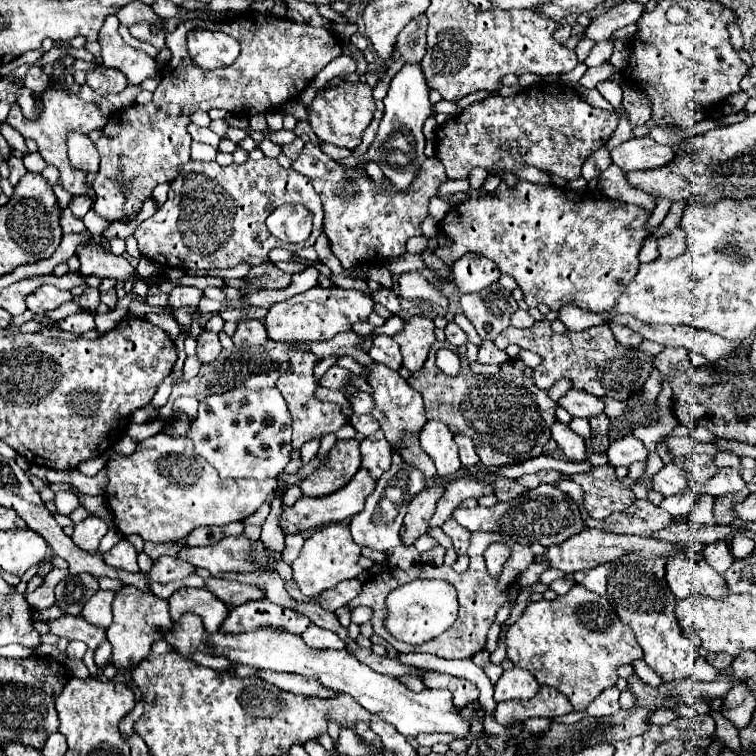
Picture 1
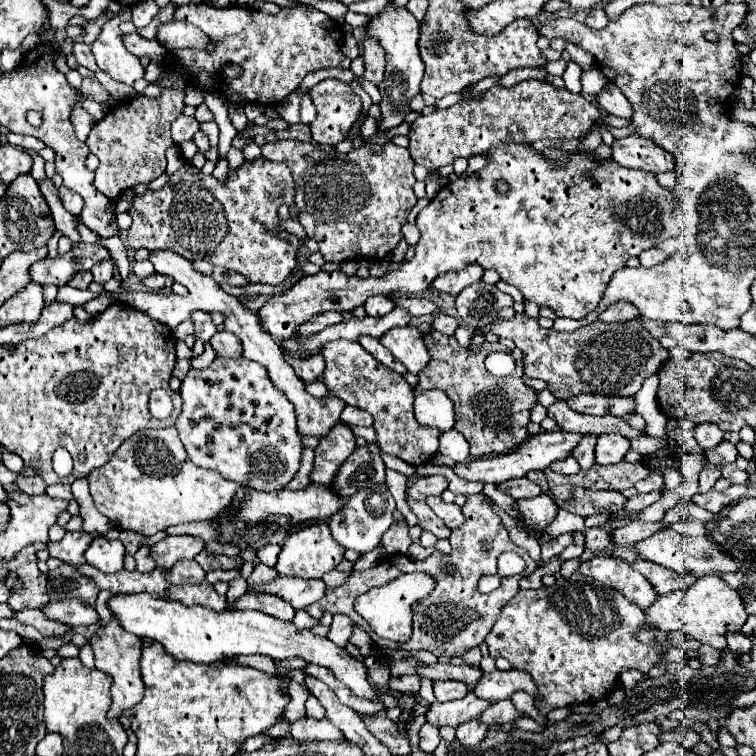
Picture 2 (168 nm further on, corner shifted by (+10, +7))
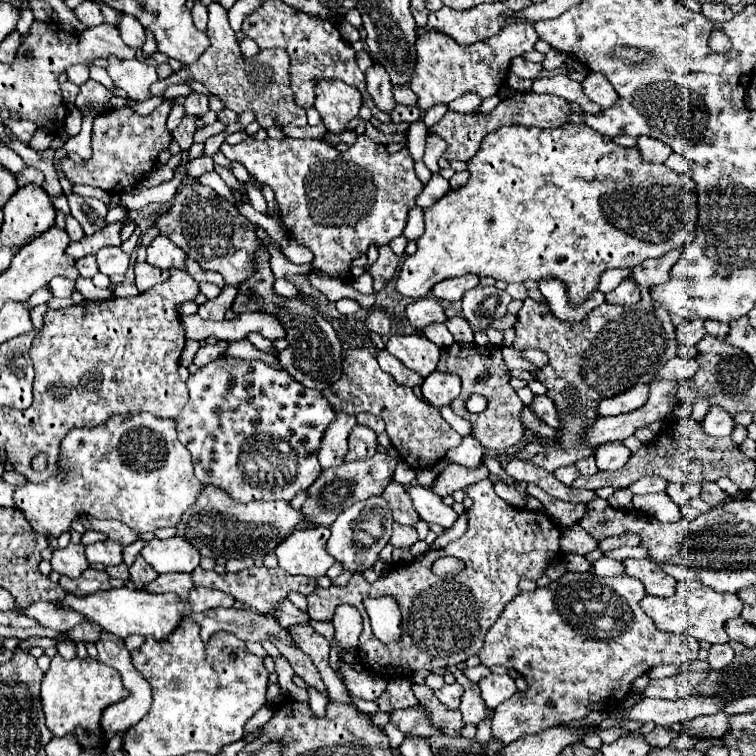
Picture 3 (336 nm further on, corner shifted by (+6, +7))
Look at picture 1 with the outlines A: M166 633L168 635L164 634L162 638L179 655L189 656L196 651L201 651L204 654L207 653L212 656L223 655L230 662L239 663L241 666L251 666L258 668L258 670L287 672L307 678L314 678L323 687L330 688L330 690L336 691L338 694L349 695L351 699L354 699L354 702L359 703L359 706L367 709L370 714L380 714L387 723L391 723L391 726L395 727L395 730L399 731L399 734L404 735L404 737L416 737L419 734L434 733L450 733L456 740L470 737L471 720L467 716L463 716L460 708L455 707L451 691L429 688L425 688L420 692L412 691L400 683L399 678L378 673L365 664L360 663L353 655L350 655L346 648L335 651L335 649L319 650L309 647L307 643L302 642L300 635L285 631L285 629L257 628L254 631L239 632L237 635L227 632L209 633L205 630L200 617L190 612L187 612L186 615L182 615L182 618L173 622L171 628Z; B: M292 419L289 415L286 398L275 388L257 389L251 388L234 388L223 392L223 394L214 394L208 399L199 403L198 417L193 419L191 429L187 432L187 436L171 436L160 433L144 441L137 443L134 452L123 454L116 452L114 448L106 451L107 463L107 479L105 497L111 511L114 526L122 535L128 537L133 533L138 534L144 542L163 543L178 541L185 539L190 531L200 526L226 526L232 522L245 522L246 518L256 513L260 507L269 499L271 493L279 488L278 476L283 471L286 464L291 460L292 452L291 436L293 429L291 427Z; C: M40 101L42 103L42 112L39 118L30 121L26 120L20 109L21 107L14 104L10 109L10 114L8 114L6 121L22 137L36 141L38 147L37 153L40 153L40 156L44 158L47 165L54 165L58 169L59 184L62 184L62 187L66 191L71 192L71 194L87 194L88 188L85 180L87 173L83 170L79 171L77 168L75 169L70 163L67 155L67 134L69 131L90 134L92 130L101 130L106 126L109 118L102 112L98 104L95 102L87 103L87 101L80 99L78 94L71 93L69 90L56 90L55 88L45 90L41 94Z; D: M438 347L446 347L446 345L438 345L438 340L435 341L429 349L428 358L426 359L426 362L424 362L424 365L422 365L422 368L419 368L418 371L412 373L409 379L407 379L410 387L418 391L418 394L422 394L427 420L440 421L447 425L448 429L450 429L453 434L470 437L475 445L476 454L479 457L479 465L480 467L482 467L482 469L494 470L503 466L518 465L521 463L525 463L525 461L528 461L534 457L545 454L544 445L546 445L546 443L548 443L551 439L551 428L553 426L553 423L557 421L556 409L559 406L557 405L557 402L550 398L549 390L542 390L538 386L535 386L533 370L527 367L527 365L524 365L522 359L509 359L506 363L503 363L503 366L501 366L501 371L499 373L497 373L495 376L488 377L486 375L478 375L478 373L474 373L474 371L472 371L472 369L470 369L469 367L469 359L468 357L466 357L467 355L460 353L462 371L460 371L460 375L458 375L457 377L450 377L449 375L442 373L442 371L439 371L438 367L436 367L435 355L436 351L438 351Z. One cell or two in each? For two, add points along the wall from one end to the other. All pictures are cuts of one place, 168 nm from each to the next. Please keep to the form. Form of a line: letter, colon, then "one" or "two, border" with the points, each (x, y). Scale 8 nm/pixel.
A: one
B: two, border (187, 435), (193, 448), (221, 477), (276, 478)
C: one
D: one

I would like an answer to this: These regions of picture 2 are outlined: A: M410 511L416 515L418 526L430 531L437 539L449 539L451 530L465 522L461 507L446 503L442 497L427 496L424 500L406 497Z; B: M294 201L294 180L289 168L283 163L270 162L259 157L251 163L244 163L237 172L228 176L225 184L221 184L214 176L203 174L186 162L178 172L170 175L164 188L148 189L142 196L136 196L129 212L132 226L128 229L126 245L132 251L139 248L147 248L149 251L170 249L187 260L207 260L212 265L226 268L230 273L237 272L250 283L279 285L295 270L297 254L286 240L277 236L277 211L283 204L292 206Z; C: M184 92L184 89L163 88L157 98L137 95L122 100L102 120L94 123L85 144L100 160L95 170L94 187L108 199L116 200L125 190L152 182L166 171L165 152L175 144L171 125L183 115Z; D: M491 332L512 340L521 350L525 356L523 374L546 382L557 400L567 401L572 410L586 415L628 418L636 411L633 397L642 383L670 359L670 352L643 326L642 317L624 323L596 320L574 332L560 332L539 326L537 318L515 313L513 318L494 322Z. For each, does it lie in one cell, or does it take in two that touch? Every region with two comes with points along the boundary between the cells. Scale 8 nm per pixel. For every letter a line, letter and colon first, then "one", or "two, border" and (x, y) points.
A: two, border (424, 499), (425, 503), (450, 531)
B: one
C: one
D: two, border (632, 397), (630, 395), (579, 393), (573, 395), (567, 401)

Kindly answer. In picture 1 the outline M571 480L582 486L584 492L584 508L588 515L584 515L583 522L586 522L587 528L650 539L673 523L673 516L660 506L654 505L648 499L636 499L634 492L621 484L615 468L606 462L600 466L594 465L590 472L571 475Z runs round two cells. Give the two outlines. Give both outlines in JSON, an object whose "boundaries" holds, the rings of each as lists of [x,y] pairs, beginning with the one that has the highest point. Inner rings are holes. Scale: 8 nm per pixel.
{"boundaries":[[[[608,463],[593,466],[590,472],[571,475],[571,480],[582,486],[584,492],[584,508],[592,518],[602,520],[612,513],[623,511],[634,503],[636,497],[629,487],[623,486],[615,474],[615,468]]],[[[635,499],[630,507],[612,513],[606,519],[594,519],[588,514],[584,515],[583,522],[586,522],[587,528],[650,539],[655,538],[655,534],[663,529],[669,528],[673,520],[669,512],[663,511],[648,499]]]]}

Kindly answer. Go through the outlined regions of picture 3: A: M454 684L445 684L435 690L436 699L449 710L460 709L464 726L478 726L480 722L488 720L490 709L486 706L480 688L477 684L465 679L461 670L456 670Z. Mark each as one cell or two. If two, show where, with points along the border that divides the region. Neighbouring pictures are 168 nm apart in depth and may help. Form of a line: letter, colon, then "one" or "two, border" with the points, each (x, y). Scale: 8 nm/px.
A: two, border (455, 682), (457, 681), (463, 688), (459, 708)

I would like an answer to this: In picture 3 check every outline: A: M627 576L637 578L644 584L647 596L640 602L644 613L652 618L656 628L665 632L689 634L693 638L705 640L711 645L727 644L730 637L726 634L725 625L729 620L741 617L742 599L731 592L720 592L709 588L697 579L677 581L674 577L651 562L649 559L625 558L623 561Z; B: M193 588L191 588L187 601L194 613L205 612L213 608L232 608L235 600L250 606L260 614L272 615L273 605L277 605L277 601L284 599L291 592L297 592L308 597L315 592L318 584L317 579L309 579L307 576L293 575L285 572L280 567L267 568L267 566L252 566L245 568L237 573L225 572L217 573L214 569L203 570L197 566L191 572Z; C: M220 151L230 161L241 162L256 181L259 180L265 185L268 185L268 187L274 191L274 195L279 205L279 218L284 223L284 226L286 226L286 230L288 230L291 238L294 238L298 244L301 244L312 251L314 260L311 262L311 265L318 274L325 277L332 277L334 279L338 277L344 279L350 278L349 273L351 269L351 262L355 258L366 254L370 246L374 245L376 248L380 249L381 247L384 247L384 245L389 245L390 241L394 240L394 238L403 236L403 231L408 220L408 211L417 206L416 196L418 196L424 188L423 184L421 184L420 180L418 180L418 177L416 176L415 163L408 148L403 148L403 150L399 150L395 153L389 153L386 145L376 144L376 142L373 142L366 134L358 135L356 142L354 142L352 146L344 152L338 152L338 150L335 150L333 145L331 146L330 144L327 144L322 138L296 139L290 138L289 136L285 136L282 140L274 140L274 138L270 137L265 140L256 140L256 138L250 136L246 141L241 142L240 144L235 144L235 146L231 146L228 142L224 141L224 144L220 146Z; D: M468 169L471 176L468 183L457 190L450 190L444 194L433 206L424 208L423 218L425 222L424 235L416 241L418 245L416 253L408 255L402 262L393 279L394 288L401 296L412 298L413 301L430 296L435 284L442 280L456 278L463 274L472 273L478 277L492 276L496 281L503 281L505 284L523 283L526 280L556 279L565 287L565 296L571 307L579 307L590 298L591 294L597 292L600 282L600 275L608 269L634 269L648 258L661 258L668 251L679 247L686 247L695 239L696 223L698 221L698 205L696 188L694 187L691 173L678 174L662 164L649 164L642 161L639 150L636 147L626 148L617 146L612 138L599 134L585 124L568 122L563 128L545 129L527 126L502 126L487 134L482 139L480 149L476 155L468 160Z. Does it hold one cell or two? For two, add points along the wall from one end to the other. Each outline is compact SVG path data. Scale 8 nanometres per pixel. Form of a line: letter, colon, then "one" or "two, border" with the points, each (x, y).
A: two, border (679, 581), (671, 595), (647, 595)
B: two, border (193, 587), (200, 586), (219, 589), (235, 599)
C: one
D: one

